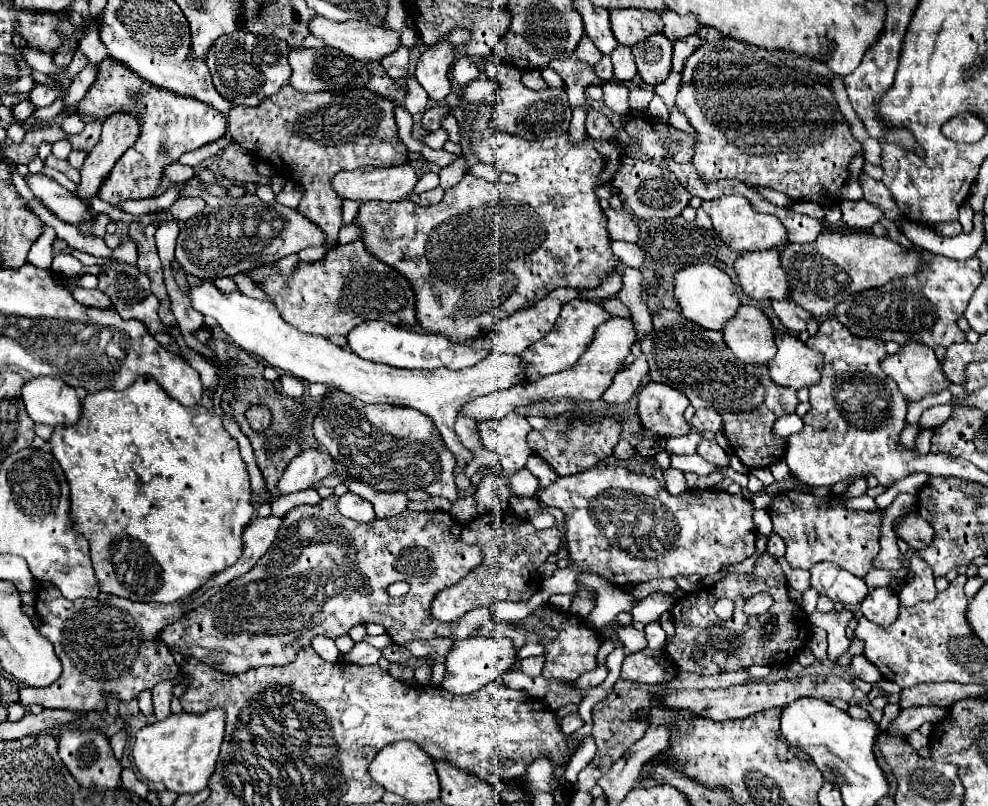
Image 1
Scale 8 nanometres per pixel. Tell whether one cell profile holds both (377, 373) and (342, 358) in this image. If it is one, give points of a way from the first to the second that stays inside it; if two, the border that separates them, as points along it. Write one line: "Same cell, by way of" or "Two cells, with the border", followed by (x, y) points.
Same cell, by way of (367, 379)

